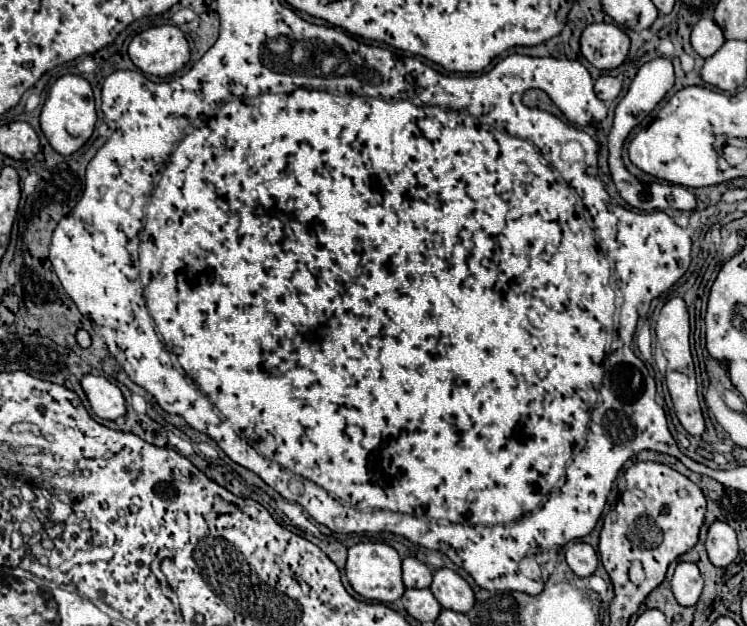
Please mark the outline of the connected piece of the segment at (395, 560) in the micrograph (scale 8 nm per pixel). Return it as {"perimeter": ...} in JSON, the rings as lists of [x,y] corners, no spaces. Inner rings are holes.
{"perimeter":[[[357,543],[357,545],[349,547],[347,563],[345,563],[345,575],[347,575],[353,591],[359,593],[361,597],[369,599],[369,601],[393,603],[405,591],[405,585],[401,579],[399,553],[385,543]]]}

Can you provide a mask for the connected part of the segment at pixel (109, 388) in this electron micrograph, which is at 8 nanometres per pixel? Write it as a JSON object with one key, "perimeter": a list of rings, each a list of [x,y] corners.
{"perimeter":[[[85,375],[81,379],[81,387],[87,395],[87,401],[95,415],[101,419],[117,419],[125,415],[125,399],[117,385],[107,381],[101,375]]]}

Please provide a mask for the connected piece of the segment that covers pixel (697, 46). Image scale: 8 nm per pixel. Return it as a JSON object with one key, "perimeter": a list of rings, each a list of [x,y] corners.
{"perimeter":[[[701,19],[691,31],[691,47],[701,55],[701,57],[711,57],[721,45],[725,43],[725,37],[721,35],[721,29],[713,19]]]}

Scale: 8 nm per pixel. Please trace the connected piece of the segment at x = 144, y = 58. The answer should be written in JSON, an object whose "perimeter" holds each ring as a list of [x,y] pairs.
{"perimeter":[[[175,25],[151,27],[133,37],[129,57],[143,73],[169,77],[189,61],[189,43]]]}

